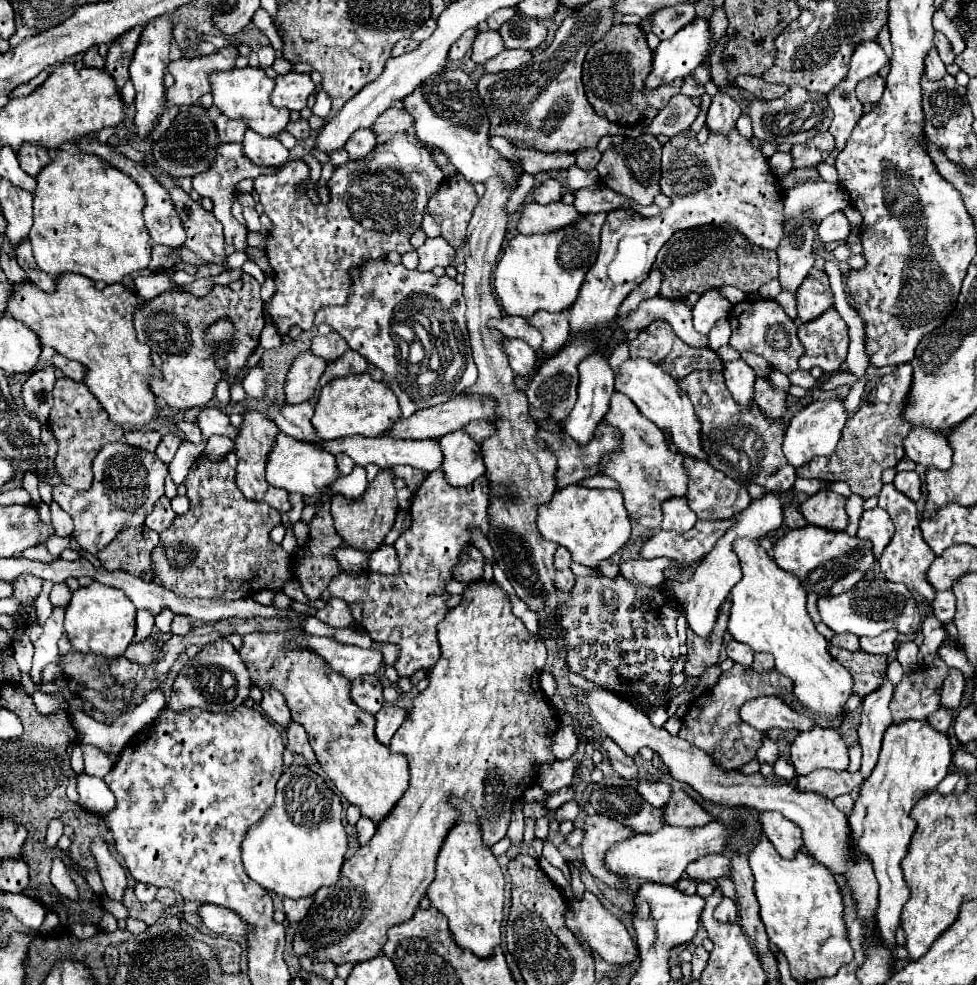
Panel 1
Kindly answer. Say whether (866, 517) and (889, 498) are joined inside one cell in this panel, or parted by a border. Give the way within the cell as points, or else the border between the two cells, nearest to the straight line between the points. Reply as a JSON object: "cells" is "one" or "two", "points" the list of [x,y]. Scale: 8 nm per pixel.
{"cells":"two","points":[[878,505],[887,511],[894,524],[893,537],[883,550],[878,561]]}

